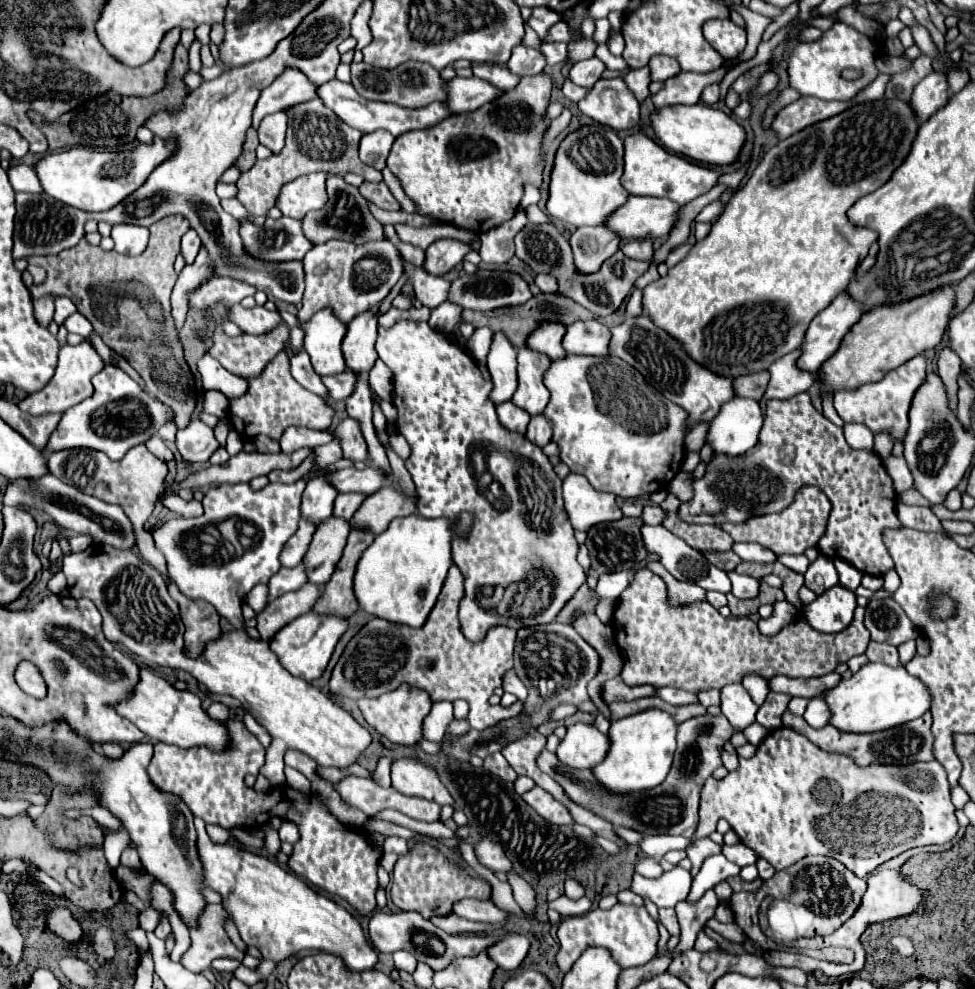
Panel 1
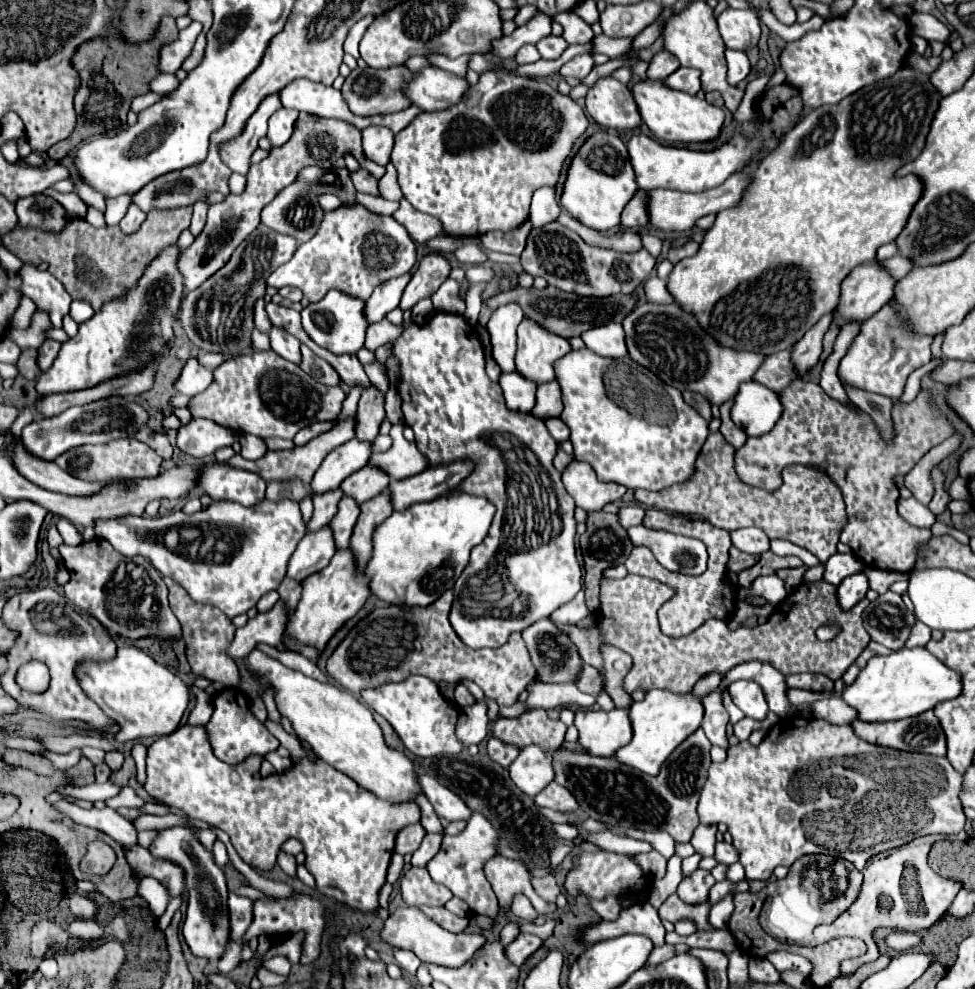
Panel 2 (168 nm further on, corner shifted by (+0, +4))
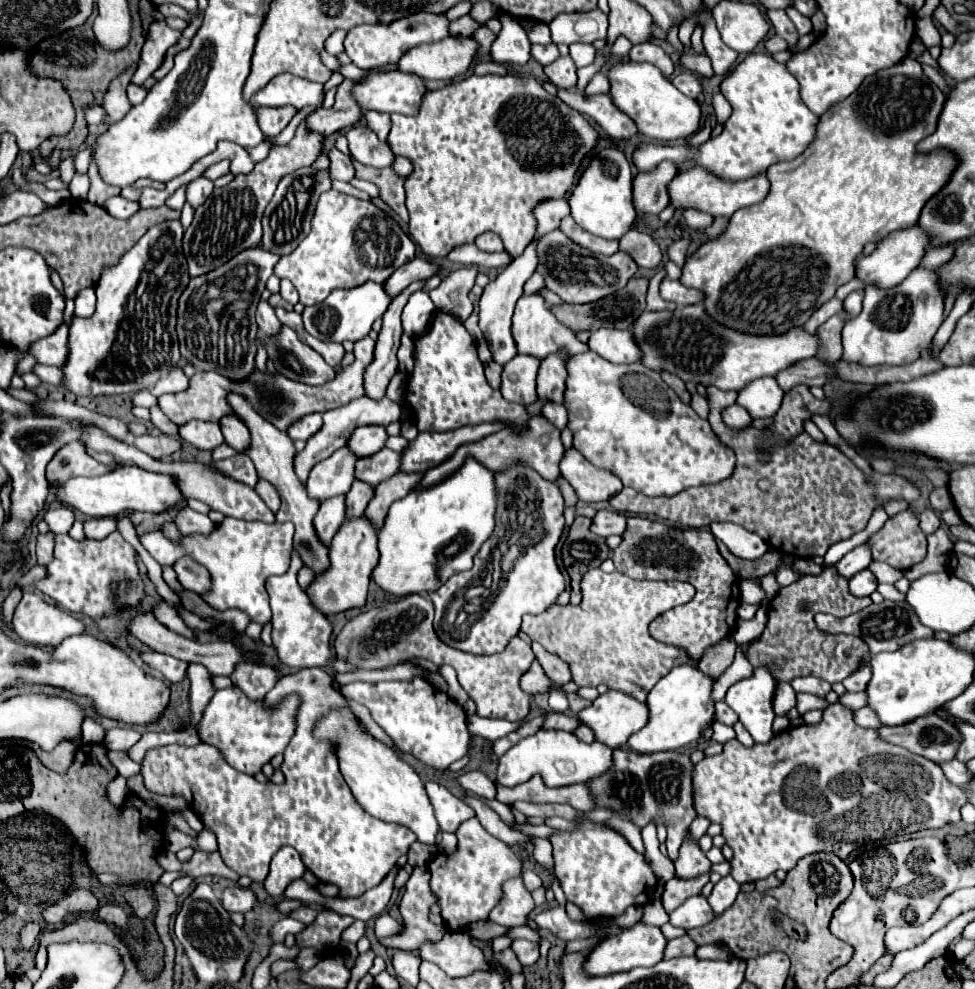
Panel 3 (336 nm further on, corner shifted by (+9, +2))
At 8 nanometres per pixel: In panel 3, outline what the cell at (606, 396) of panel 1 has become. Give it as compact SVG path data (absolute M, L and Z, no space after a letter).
M595 352L577 354L567 364L569 378L565 390L565 406L569 410L567 426L573 430L573 446L595 466L609 468L625 486L645 496L675 496L685 488L717 484L733 474L733 450L719 440L709 422L699 418L693 408L661 380L661 374L645 364L613 364Z

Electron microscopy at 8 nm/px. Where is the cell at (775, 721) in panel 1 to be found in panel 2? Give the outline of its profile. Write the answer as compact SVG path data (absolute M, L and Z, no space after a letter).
M788 690L786 696L788 696L788 700L790 700L796 708L800 708L800 704L812 704L812 702L824 698L822 694L812 694L812 692L806 692L806 690Z

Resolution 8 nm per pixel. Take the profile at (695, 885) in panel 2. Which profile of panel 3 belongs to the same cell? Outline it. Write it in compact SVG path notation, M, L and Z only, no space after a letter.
M687 832L681 844L679 860L675 862L675 868L677 868L679 878L695 878L711 870L711 862L707 860L705 852L699 848L699 842L691 838L691 832Z

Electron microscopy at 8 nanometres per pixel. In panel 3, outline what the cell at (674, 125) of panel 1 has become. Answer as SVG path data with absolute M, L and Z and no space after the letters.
M629 58L615 62L609 72L609 96L613 98L613 104L625 112L631 120L637 122L637 128L641 134L645 134L651 140L677 140L687 138L699 130L701 120L701 108L695 100L681 94L669 78L661 74L659 68L653 64L641 62L633 64Z

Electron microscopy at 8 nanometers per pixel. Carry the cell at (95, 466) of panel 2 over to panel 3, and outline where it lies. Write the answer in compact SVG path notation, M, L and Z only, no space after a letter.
M69 442L59 448L47 464L47 482L61 484L75 476L101 476L105 472L109 472L109 468L93 460L81 442Z

